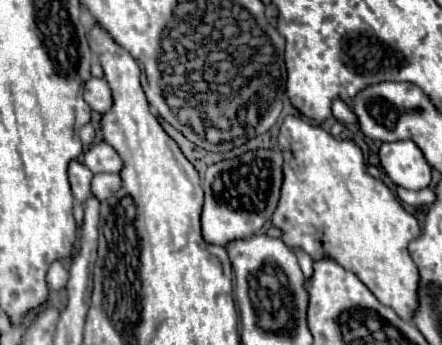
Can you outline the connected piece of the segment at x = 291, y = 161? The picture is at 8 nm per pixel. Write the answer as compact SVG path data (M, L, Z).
M286 117L278 149L284 155L284 185L280 203L272 215L272 225L282 229L282 241L290 247L304 249L312 259L330 253L344 269L350 269L376 295L382 305L394 307L400 319L412 321L418 311L418 283L420 271L408 253L410 241L420 237L420 225L410 215L400 199L378 179L364 173L364 155L354 141L336 141L322 127L308 123L304 117Z

